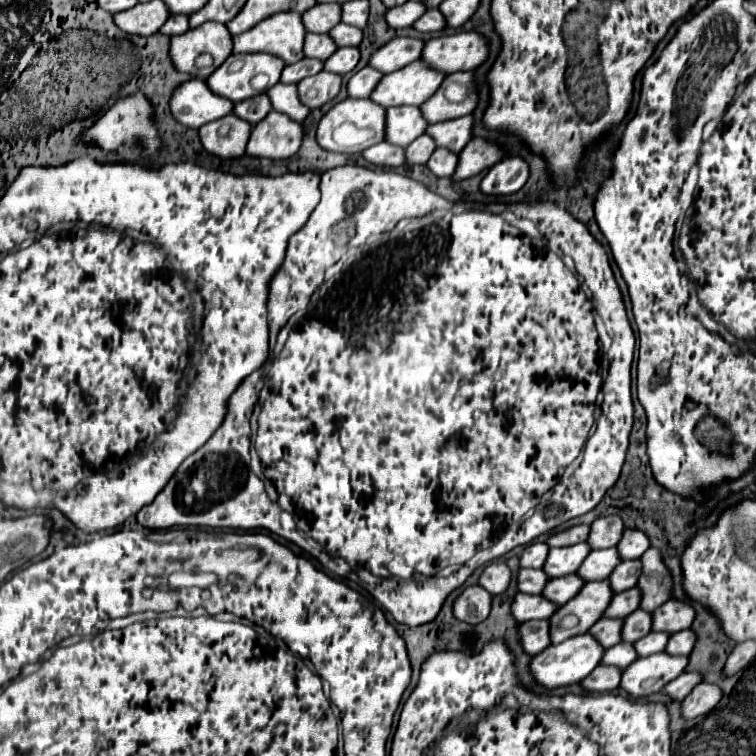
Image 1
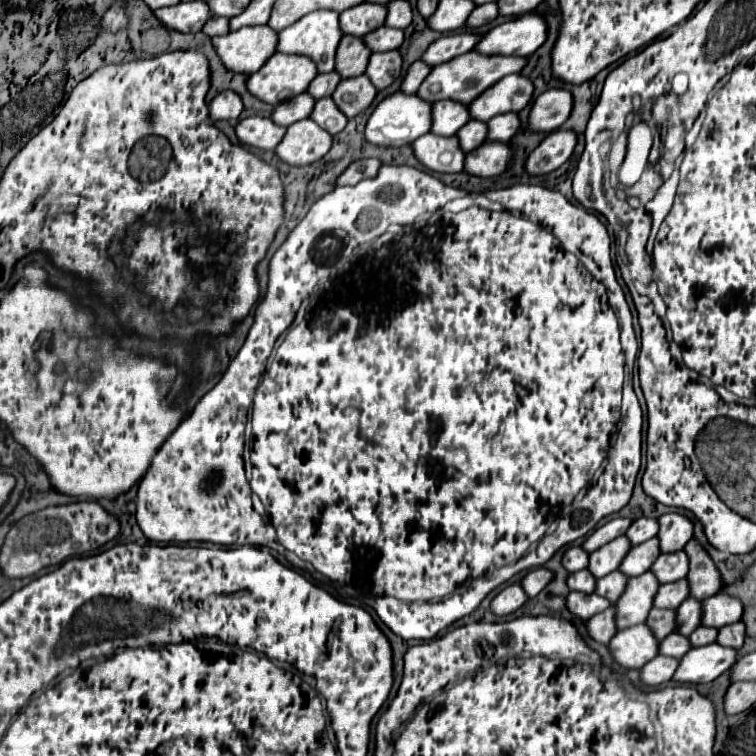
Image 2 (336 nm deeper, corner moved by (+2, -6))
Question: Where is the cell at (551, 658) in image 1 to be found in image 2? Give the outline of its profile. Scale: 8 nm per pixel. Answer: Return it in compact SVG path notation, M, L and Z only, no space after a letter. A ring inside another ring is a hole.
M638 624L618 630L616 636L612 636L612 640L608 642L608 648L612 660L622 668L638 670L658 654L658 640L654 640L646 624Z

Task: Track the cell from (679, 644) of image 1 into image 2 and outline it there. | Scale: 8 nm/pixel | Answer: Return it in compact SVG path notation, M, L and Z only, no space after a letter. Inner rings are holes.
M734 622L734 624L728 624L728 626L722 626L718 630L718 636L716 636L716 644L722 644L726 648L734 648L738 650L744 642L744 624L742 622Z

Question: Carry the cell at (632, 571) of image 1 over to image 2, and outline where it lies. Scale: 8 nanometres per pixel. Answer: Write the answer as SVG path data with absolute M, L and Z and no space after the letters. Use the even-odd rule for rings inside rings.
M684 550L674 552L674 554L660 554L650 570L654 570L654 576L656 576L656 580L660 584L676 582L676 580L686 578L686 574L688 574L688 558L686 558Z

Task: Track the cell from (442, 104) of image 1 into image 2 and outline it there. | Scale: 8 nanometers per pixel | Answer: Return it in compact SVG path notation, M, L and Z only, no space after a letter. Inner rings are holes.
M508 74L470 102L470 118L488 122L496 114L520 112L530 102L532 90L532 80L522 74Z

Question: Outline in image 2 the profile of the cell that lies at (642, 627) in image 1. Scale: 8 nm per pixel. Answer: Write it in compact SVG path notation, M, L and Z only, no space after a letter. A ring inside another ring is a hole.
M686 598L678 608L678 628L676 632L682 636L688 636L700 626L700 600Z

